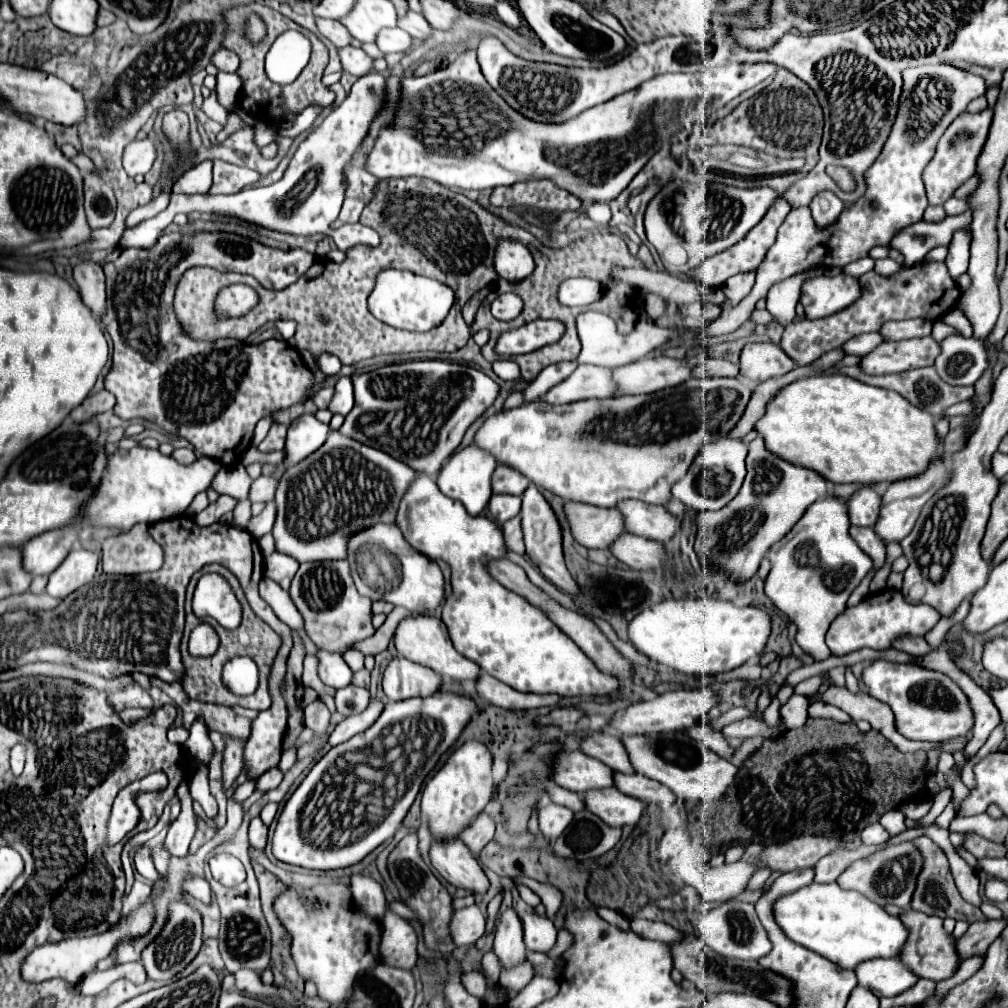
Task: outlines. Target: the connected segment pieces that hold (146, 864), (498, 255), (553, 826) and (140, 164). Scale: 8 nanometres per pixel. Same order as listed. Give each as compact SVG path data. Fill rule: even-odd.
M138 846L138 848L134 848L134 850L136 850L136 852L134 852L134 866L136 866L136 870L138 870L142 876L146 876L146 878L160 880L160 874L158 874L156 868L154 868L150 850L148 850L146 846Z
M502 238L494 252L494 270L498 276L504 272L516 272L516 276L530 276L534 272L532 252L514 238Z
M546 804L544 808L540 808L538 822L540 822L540 830L544 838L548 842L554 842L574 822L574 812L558 804Z
M144 138L144 140L134 140L132 144L128 144L128 150L124 150L124 170L130 176L136 174L146 174L158 154L158 144L152 138Z

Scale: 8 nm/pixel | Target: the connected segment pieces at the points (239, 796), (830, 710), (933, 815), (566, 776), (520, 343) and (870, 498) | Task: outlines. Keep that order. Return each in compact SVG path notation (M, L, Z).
M246 780L244 784L240 784L240 786L234 790L232 798L234 798L236 802L244 802L252 792L254 792L254 780Z
M812 704L810 706L810 718L832 718L832 720L838 720L838 722L854 722L844 710L840 710L838 706L832 706L832 704Z
M947 788L940 791L932 800L932 807L930 812L924 818L918 820L923 826L929 826L933 824L936 818L943 812L945 807L948 805L952 795L952 789Z
M568 752L560 756L560 764L556 764L556 776L552 778L558 786L580 796L584 796L588 790L614 786L614 770L600 760L586 756L584 752Z
M534 320L522 328L512 328L500 334L496 342L496 354L508 358L534 352L550 342L556 342L564 332L564 326L554 320Z
M858 488L846 498L850 522L856 526L872 526L880 512L880 494L874 488Z

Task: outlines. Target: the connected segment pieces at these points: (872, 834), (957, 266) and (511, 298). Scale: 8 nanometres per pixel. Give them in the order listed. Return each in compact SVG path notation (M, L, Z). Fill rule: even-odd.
M870 824L862 832L862 842L864 844L886 844L888 840L890 840L890 834L880 824Z
M968 228L958 230L948 246L948 256L946 256L946 266L950 276L956 280L960 274L968 270L968 258L970 258L970 238L972 232Z
M502 294L492 302L492 314L498 320L512 320L520 314L522 310L522 300L516 294Z

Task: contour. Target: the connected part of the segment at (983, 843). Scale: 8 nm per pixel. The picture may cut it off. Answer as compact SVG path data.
M968 832L968 838L966 838L966 842L962 846L968 852L972 852L976 858L1002 857L1007 853L1007 849L998 849L998 845L990 842L990 840L986 840L986 838L980 838L974 832Z

